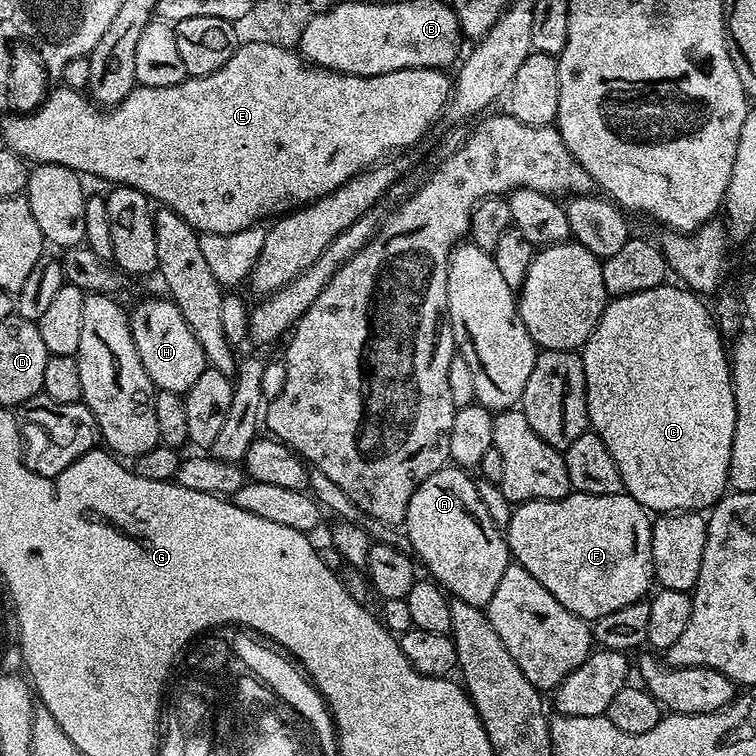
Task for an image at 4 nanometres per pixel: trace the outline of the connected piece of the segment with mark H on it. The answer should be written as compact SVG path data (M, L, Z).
M170 298L163 299L144 300L136 309L131 309L132 337L152 387L162 392L183 394L194 386L198 374L209 367L208 360L178 306Z

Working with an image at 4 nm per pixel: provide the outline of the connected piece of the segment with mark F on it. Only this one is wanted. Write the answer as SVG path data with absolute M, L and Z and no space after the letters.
M572 492L566 498L557 500L531 500L525 504L517 504L513 507L512 517L506 529L506 539L511 559L523 566L530 574L534 574L534 578L538 578L538 582L542 582L542 586L546 586L546 590L550 590L550 594L554 594L554 598L558 598L558 602L562 602L562 606L566 606L566 610L570 610L570 614L578 614L589 622L598 621L606 614L614 614L614 610L622 610L622 606L630 606L634 602L645 599L653 591L652 520L648 509L643 508L630 495L595 496L585 492Z

